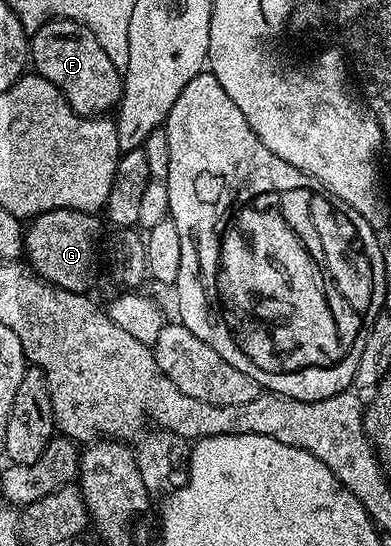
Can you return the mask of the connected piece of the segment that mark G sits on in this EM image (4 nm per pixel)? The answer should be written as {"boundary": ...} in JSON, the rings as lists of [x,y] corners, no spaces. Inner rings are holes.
{"boundary":[[[59,208],[33,217],[24,237],[25,257],[37,276],[68,292],[89,291],[96,276],[100,224],[93,213]]]}

